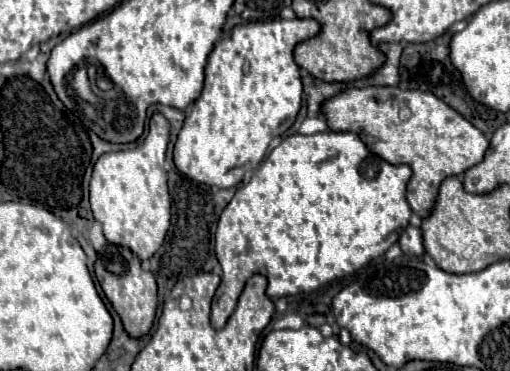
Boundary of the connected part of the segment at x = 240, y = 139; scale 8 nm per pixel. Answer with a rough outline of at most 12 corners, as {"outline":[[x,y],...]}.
{"outline":[[315,19],[221,37],[173,159],[235,187],[301,107]]}

